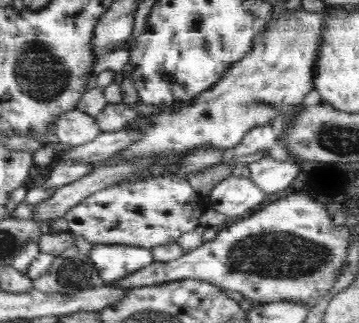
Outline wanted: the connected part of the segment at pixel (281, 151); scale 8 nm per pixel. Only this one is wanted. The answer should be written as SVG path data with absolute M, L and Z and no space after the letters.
M269 124L250 128L238 146L223 151L222 162L220 163L230 164L229 160L232 158L248 156L248 154L260 151L267 152L272 158L282 161L292 159L286 149L279 144L278 137L278 132Z

